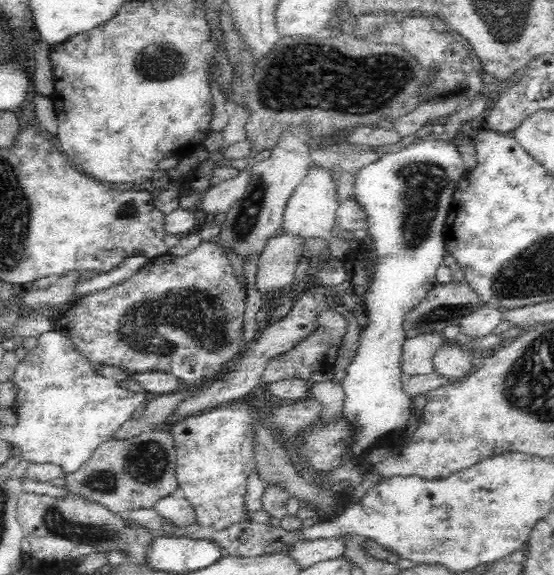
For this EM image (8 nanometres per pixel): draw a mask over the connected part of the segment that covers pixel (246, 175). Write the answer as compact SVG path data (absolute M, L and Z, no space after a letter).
M249 169L238 170L234 178L220 181L216 186L211 186L200 197L199 205L202 213L218 214L227 213L236 204L237 200L245 195L248 183L251 181Z

